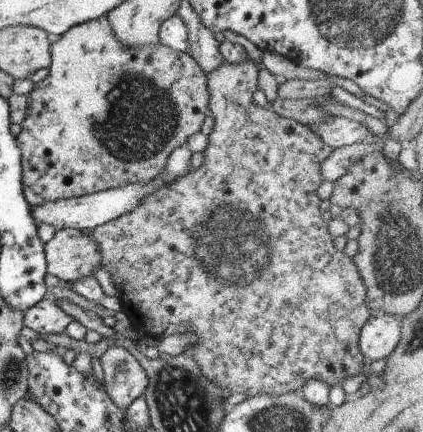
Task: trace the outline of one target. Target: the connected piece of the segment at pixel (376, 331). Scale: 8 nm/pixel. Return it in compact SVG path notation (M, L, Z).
M373 314L359 331L358 351L366 363L387 358L401 336L401 322L389 314Z

